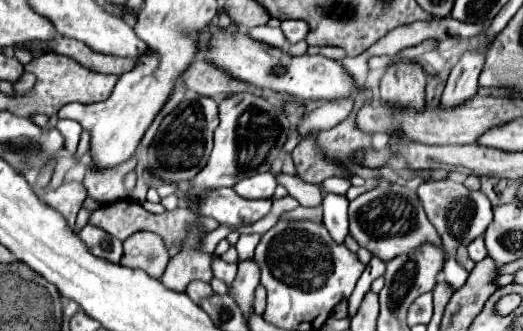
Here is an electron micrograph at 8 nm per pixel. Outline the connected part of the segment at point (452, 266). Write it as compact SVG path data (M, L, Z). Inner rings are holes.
M448 257L448 261L444 263L444 269L442 269L442 277L446 279L446 283L450 283L454 289L460 289L468 277L468 273L458 265L456 257Z

